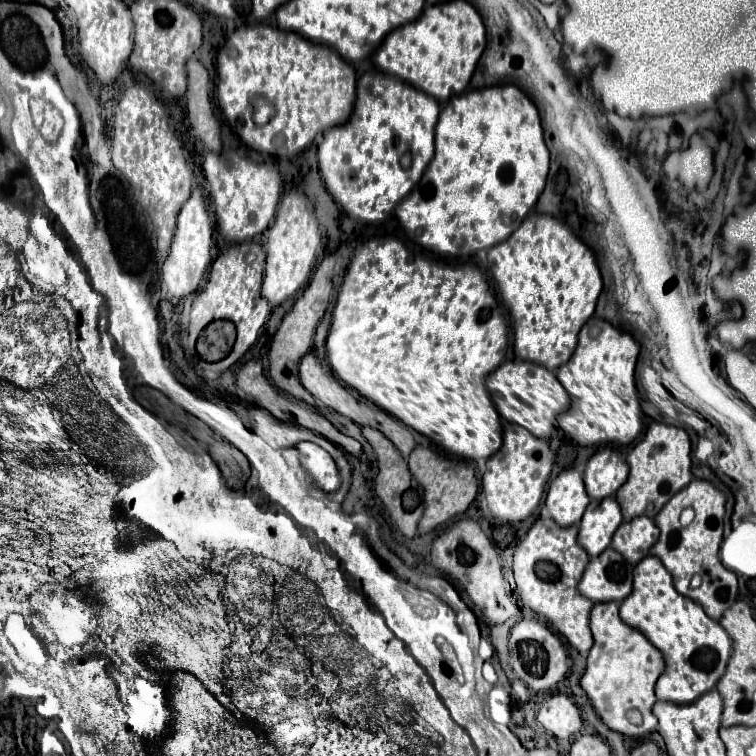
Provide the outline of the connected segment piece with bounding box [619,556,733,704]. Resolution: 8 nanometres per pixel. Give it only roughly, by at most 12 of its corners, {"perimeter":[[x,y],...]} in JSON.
{"perimeter":[[659,558],[635,566],[619,614],[665,658],[657,700],[715,688],[733,640],[675,590]]}

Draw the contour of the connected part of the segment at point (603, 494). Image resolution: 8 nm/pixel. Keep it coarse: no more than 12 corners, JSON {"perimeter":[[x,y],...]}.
{"perimeter":[[613,448],[597,450],[585,468],[595,500],[613,496],[629,466]]}

